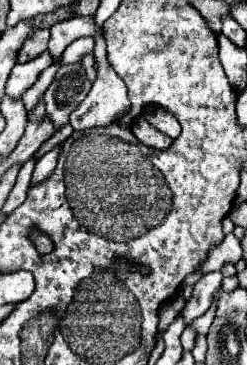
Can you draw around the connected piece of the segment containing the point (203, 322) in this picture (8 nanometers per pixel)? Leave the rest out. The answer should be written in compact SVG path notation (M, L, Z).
M210 307L210 311L206 311L202 317L194 319L194 321L190 323L190 327L192 327L198 335L206 335L208 329L210 329L210 325L212 325L212 319L214 319L214 307Z

